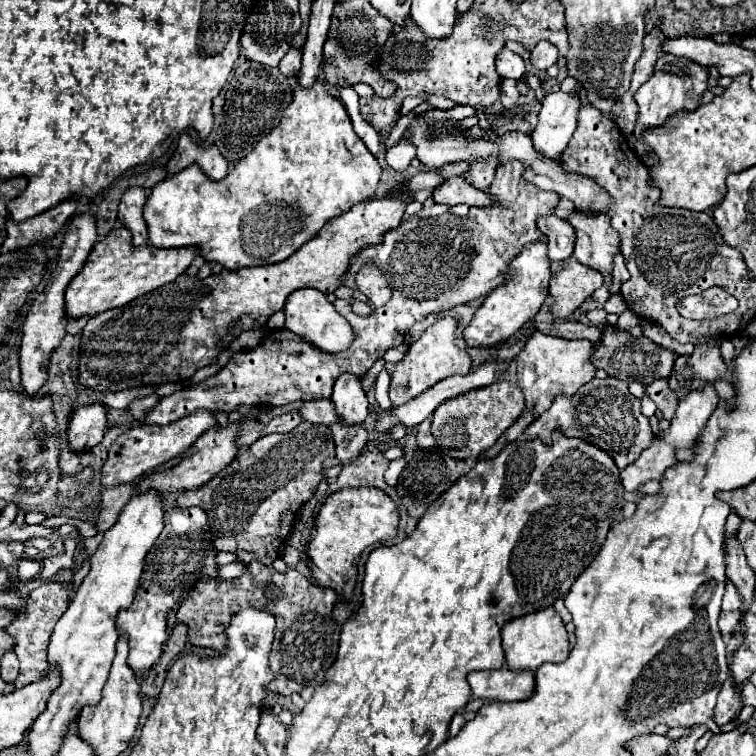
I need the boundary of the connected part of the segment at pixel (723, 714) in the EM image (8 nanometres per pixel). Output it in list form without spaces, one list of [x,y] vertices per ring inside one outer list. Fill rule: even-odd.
[[[728,679],[724,683],[724,687],[720,689],[718,693],[718,703],[716,703],[716,709],[714,709],[714,721],[716,725],[726,725],[732,721],[732,717],[738,715],[742,707],[742,701],[740,701],[740,689],[734,687],[732,679]]]

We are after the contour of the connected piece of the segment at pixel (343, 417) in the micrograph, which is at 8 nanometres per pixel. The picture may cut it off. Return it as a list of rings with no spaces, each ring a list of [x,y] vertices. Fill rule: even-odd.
[[[340,375],[340,379],[334,383],[334,393],[330,399],[342,425],[360,425],[370,413],[366,393],[362,391],[356,375]]]

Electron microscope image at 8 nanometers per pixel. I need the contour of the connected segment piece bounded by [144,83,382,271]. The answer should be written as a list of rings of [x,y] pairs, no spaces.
[[[314,83],[310,89],[296,85],[294,99],[284,113],[280,127],[266,135],[248,157],[240,159],[224,181],[212,183],[212,179],[200,175],[198,167],[188,167],[160,181],[150,191],[144,205],[148,245],[162,249],[196,247],[208,263],[218,263],[228,271],[280,263],[318,235],[328,221],[346,213],[356,203],[372,199],[380,173],[378,161],[354,133],[346,107],[328,95],[322,83]]]

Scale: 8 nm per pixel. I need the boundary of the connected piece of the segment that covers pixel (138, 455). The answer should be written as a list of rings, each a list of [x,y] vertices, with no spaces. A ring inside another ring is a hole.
[[[198,409],[198,411],[190,413],[188,417],[182,417],[168,425],[136,425],[136,427],[128,429],[114,441],[114,445],[109,450],[108,461],[105,462],[104,470],[101,472],[101,484],[106,489],[110,489],[110,487],[118,487],[122,483],[130,483],[130,481],[142,477],[144,473],[156,469],[158,465],[164,465],[170,459],[184,453],[210,427],[218,427],[216,417],[210,411]]]

